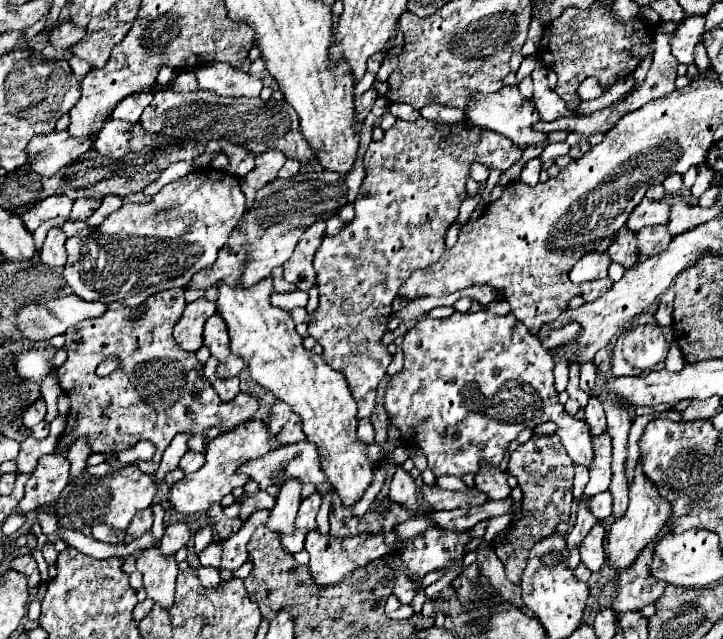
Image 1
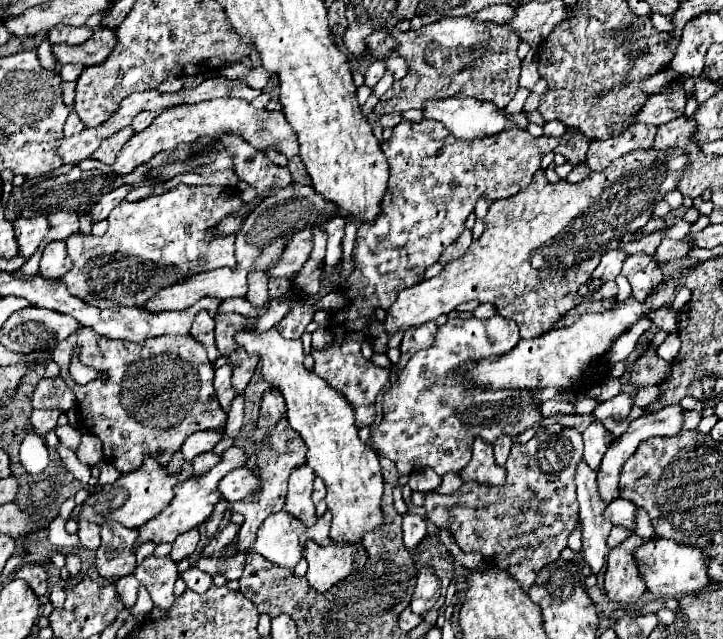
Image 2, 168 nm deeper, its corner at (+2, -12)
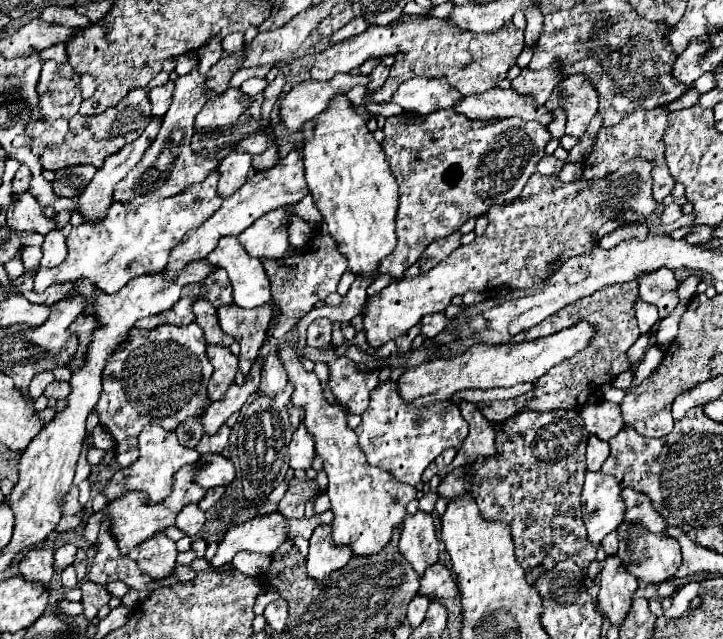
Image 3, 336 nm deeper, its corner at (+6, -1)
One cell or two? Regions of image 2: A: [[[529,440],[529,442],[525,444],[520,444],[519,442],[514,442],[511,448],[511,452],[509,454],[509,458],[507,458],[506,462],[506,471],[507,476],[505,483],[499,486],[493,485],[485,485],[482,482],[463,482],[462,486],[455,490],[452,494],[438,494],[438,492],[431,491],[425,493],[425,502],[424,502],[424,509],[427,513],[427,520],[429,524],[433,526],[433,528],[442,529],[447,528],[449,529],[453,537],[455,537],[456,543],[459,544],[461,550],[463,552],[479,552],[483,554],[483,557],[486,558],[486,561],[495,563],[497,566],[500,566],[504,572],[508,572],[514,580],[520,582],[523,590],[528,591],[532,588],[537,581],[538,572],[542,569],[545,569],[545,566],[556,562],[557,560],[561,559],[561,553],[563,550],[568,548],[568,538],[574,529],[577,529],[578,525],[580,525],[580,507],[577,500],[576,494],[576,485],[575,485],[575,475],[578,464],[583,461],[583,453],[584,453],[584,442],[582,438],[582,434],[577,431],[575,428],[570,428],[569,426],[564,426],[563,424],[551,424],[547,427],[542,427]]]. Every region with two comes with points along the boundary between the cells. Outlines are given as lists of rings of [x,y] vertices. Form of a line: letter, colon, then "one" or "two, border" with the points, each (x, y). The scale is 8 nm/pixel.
A: one

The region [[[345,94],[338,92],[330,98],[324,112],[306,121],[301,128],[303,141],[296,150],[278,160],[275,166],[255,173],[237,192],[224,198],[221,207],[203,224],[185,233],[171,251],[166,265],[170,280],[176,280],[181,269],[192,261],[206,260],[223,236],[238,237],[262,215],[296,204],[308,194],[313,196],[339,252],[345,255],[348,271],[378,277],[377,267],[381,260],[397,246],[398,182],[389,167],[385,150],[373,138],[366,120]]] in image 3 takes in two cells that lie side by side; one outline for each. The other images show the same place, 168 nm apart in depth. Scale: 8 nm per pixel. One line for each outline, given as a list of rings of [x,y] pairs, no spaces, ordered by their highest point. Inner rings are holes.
[[[338,92],[330,98],[324,112],[306,121],[301,128],[303,141],[297,149],[303,160],[310,195],[330,237],[345,255],[348,271],[376,278],[381,260],[397,246],[398,182],[385,150],[373,138],[366,120],[345,94]]]
[[[298,149],[276,162],[275,166],[263,172],[257,172],[251,179],[247,179],[244,185],[233,192],[230,197],[226,197],[221,207],[213,213],[211,217],[196,229],[191,229],[185,233],[177,247],[173,248],[166,265],[166,272],[170,280],[176,280],[177,274],[185,265],[195,260],[206,260],[208,254],[216,248],[218,241],[223,236],[238,237],[243,230],[252,226],[262,215],[274,211],[274,209],[284,208],[289,204],[296,204],[306,195],[310,194],[307,180],[305,180],[304,164]]]

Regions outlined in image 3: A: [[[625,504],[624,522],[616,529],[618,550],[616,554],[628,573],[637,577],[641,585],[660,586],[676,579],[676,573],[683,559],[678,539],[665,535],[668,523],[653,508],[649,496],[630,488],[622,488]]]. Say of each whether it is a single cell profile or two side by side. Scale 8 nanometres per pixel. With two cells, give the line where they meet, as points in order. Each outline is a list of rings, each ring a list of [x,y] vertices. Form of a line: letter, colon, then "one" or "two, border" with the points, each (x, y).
A: two, border (624, 522), (636, 523), (644, 526), (650, 532), (664, 535)

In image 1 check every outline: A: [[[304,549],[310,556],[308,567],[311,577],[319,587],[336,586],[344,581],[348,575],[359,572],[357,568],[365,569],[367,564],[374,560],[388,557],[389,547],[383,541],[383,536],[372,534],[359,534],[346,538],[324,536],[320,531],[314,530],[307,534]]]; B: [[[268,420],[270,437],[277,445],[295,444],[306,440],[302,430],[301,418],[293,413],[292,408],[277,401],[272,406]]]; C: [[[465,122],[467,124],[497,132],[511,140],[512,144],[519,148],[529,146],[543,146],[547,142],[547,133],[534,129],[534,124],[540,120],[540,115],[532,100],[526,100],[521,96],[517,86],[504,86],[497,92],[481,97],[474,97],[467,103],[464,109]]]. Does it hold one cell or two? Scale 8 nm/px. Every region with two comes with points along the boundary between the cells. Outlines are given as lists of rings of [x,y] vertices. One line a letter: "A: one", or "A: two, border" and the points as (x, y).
A: one
B: two, border (294, 413), (282, 426), (272, 439)
C: one

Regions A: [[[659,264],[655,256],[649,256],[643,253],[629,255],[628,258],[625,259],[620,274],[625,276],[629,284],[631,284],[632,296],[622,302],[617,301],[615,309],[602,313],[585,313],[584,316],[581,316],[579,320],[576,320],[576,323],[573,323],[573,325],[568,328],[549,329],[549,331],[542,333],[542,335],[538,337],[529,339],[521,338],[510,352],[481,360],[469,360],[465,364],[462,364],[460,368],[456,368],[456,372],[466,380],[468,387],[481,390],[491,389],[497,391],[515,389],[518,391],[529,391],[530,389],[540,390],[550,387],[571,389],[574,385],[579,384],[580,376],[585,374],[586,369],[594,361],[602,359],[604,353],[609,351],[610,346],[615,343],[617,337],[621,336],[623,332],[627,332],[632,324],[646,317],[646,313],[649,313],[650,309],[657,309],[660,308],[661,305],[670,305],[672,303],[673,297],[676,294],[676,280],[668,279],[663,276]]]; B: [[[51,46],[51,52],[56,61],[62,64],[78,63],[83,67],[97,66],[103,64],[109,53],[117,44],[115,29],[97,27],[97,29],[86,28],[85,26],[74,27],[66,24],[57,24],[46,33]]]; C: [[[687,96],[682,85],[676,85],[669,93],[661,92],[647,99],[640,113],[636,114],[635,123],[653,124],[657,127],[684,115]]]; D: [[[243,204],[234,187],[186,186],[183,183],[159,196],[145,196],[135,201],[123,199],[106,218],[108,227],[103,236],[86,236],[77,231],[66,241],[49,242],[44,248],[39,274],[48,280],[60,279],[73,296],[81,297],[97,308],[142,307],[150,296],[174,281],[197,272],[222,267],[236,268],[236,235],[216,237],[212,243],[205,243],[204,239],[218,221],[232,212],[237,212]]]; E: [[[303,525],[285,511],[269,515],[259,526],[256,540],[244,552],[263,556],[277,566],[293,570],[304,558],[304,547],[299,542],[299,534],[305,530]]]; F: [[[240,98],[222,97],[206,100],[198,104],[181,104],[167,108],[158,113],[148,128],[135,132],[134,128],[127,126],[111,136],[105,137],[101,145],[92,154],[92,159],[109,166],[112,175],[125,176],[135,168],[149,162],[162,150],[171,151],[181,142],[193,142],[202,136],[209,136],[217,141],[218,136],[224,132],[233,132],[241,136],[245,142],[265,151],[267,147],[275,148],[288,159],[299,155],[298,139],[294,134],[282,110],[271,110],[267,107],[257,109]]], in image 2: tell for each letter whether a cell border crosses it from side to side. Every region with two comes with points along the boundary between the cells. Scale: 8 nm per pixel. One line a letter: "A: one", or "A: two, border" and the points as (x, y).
A: two, border (667, 278), (643, 302), (638, 302), (631, 297)
B: two, border (94, 29), (93, 33), (81, 43), (75, 45), (69, 43), (53, 44)
C: one
D: two, border (65, 241), (65, 248), (71, 260), (71, 267), (60, 279)
E: one
F: two, border (136, 133), (117, 153), (114, 161), (109, 166)

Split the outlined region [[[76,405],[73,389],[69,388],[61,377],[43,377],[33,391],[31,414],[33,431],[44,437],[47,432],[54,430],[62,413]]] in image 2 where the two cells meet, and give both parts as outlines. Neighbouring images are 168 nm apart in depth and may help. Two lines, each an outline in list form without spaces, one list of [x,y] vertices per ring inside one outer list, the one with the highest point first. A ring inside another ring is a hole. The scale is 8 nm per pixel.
[[[43,377],[33,391],[31,406],[34,409],[60,408],[64,413],[76,405],[73,389],[69,388],[61,377]]]
[[[42,408],[34,409],[31,414],[31,422],[33,431],[44,437],[47,432],[54,430],[57,426],[59,416],[64,413],[60,408]]]

